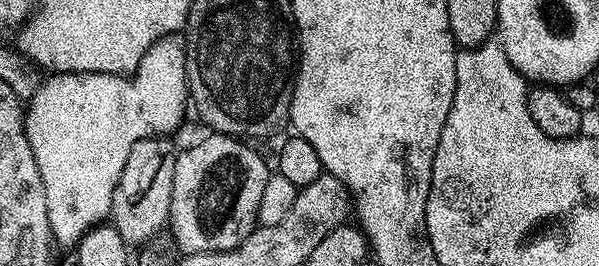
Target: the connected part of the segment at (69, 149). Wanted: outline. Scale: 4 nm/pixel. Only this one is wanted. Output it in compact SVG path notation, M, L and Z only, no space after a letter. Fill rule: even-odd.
M175 34L149 46L132 76L56 72L44 79L26 101L23 128L45 186L51 235L58 247L74 249L91 228L110 217L111 195L133 142L166 137L182 122L186 108L187 49Z

